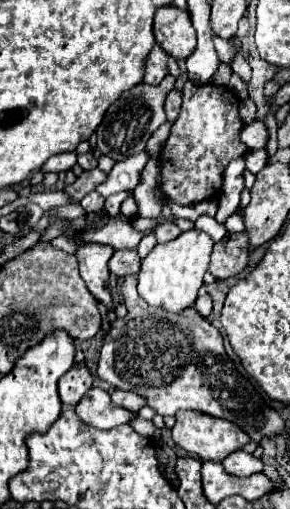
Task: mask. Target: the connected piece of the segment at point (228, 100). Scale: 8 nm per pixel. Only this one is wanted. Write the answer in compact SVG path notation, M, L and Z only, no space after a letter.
M192 81L184 83L180 115L158 157L162 171L160 189L172 203L192 205L216 197L220 193L226 165L248 151L238 141L238 129L244 125L238 115L238 103L238 97L228 87L210 83L194 85Z

